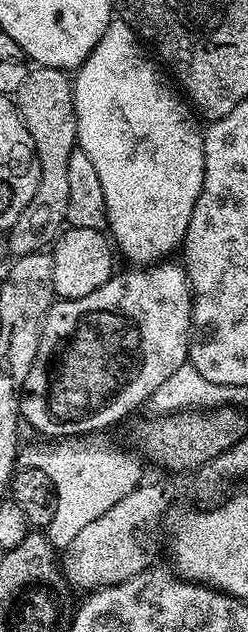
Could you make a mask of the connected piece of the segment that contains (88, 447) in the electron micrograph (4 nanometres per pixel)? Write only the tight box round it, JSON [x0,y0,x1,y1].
[21,439,144,551]

